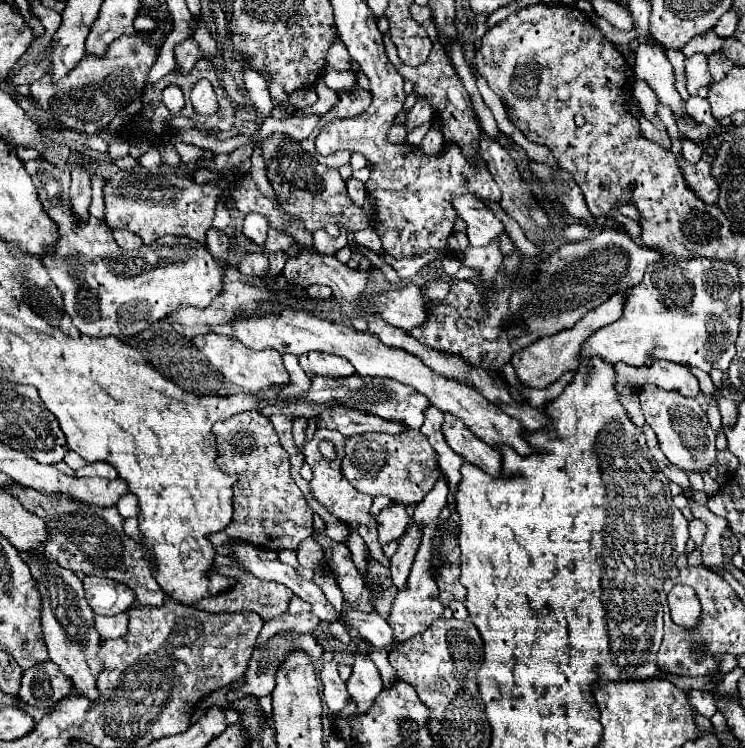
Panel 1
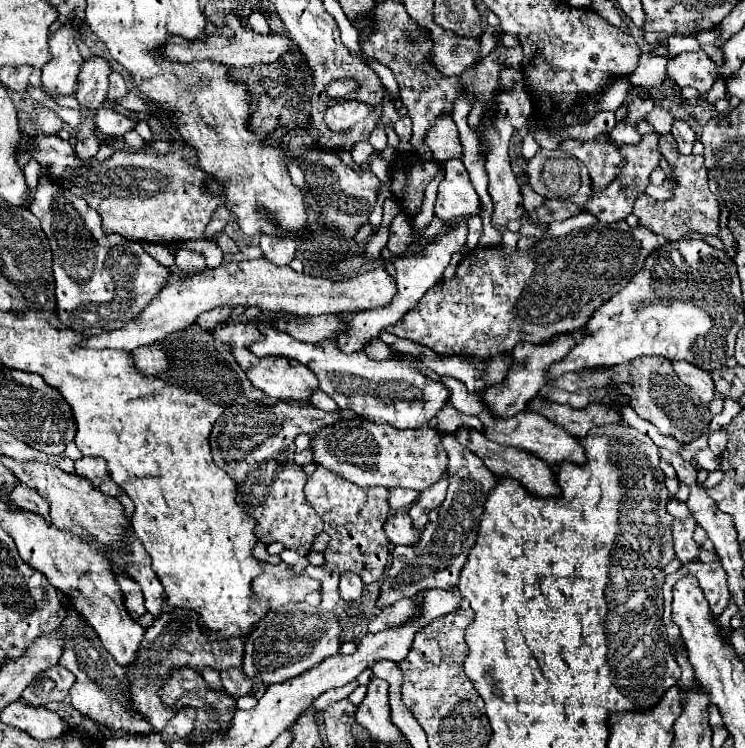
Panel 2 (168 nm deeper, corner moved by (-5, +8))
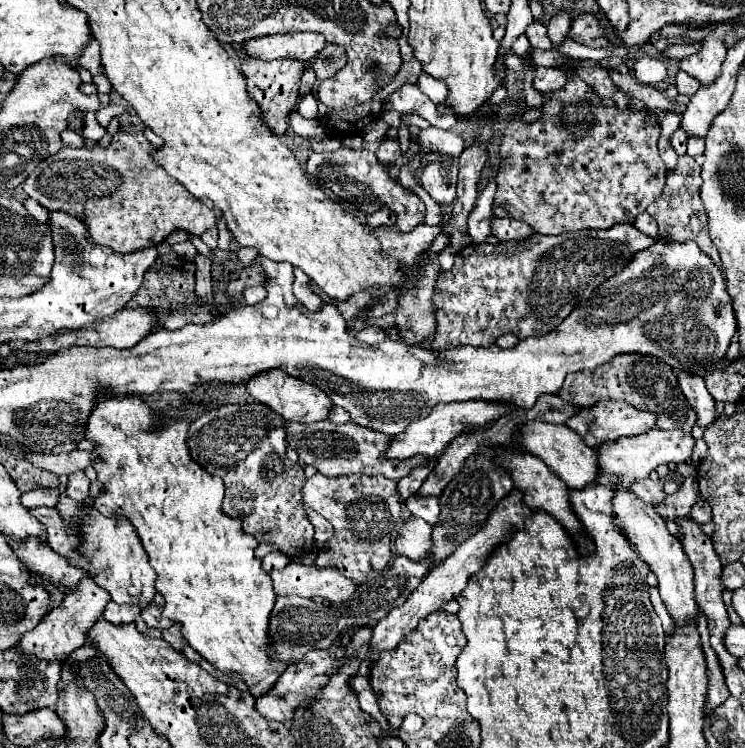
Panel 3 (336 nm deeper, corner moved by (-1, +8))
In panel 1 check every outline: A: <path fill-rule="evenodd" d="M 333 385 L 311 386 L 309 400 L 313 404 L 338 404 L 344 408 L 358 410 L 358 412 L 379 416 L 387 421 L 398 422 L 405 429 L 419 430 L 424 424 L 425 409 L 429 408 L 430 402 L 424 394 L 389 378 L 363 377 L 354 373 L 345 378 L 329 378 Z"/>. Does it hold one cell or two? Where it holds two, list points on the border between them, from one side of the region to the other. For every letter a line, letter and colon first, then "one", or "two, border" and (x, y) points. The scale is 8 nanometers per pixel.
A: one

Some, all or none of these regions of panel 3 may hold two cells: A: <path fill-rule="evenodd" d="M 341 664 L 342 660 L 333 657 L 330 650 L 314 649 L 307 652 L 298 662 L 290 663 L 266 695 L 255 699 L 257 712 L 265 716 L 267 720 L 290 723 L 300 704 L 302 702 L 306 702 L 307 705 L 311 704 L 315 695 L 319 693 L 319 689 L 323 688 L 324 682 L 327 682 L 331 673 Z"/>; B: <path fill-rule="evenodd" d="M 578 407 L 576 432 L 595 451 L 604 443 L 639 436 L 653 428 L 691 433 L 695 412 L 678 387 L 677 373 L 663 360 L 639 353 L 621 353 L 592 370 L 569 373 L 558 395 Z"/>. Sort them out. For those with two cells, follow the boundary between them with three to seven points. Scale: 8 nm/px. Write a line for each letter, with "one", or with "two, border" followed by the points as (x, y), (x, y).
A: one
B: two, border (581, 408), (603, 399), (620, 399), (636, 408), (652, 411), (656, 415), (657, 426)

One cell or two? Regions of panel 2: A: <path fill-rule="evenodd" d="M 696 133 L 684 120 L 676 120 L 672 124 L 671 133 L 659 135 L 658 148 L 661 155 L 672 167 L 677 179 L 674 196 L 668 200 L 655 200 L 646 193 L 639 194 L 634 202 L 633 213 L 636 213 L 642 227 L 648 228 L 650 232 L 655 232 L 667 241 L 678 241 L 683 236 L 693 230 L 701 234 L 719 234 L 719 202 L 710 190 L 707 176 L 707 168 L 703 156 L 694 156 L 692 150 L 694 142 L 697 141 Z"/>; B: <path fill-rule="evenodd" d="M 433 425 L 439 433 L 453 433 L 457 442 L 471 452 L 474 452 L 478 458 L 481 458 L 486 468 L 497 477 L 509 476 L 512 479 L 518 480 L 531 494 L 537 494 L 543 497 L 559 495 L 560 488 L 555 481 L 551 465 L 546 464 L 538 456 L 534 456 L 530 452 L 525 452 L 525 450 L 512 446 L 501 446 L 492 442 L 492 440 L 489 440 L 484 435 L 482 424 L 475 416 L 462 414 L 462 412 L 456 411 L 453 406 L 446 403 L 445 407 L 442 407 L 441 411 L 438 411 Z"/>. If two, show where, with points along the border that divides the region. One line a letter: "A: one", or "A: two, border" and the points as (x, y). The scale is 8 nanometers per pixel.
A: two, border (671, 133), (676, 147), (683, 154), (692, 154)
B: two, border (482, 431), (463, 426), (459, 427), (454, 433)

